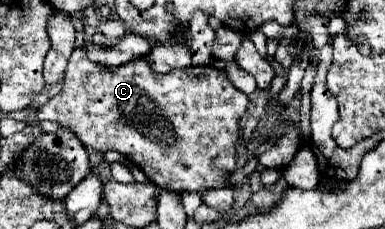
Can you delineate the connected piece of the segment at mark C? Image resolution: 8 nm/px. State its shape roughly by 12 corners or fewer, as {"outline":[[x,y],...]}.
{"outline":[[80,47],[34,113],[160,189],[232,187],[226,71],[110,69]]}

